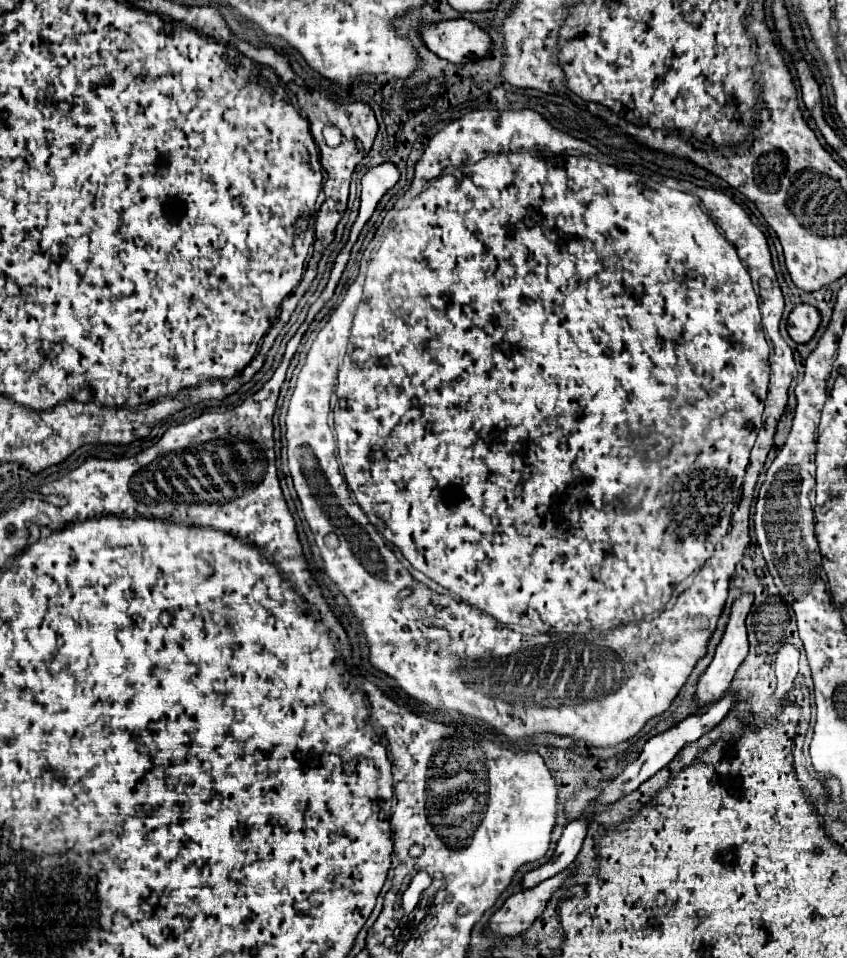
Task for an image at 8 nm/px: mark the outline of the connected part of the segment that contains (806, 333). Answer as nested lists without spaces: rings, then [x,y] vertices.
[[[798,304],[788,316],[788,334],[794,342],[808,342],[820,326],[820,312],[810,304]]]

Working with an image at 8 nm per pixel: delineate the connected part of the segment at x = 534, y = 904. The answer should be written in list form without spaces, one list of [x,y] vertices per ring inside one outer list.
[[[574,866],[552,876],[550,880],[540,882],[534,888],[512,894],[502,904],[502,908],[490,918],[488,928],[498,936],[522,934],[544,912],[550,896],[572,876],[574,876]]]

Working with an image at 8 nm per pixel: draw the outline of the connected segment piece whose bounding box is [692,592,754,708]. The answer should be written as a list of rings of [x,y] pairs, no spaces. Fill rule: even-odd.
[[[742,592],[740,598],[736,598],[736,602],[732,604],[732,612],[730,612],[730,620],[726,626],[726,632],[716,648],[716,654],[710,662],[710,666],[700,674],[698,684],[696,684],[696,692],[692,696],[692,702],[696,704],[696,708],[706,708],[708,704],[720,700],[724,696],[724,692],[730,688],[730,682],[738,670],[738,666],[744,662],[744,658],[748,656],[748,632],[746,632],[746,616],[750,612],[754,604],[754,594],[752,592]]]

